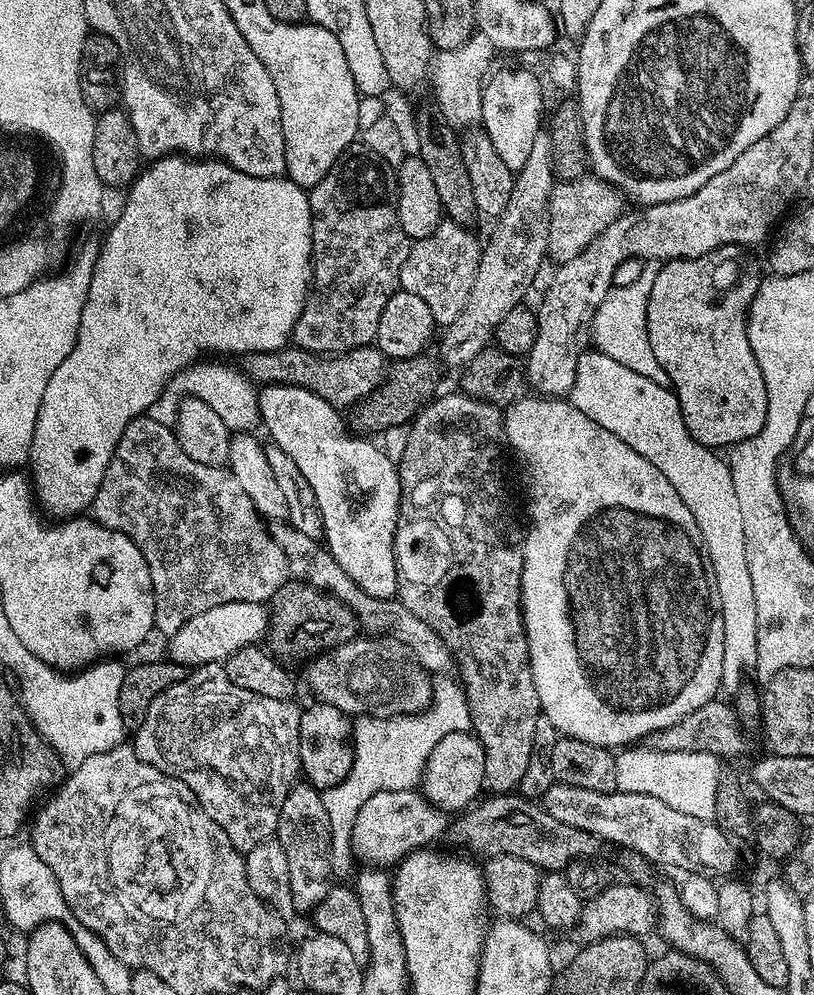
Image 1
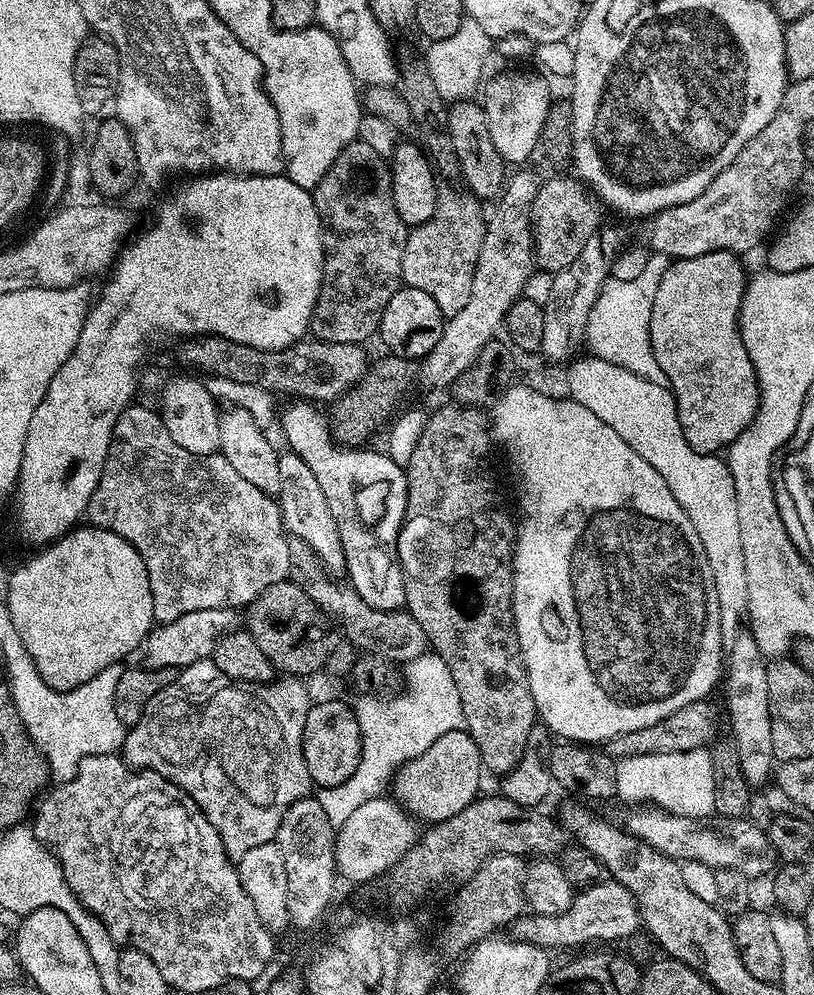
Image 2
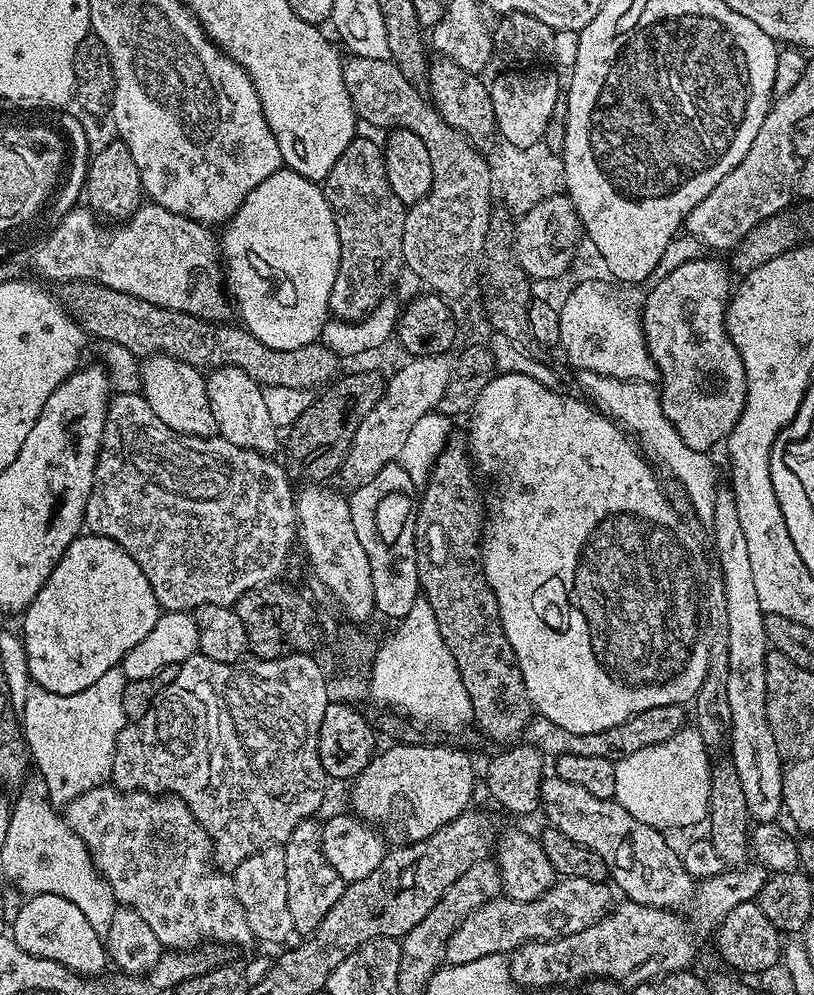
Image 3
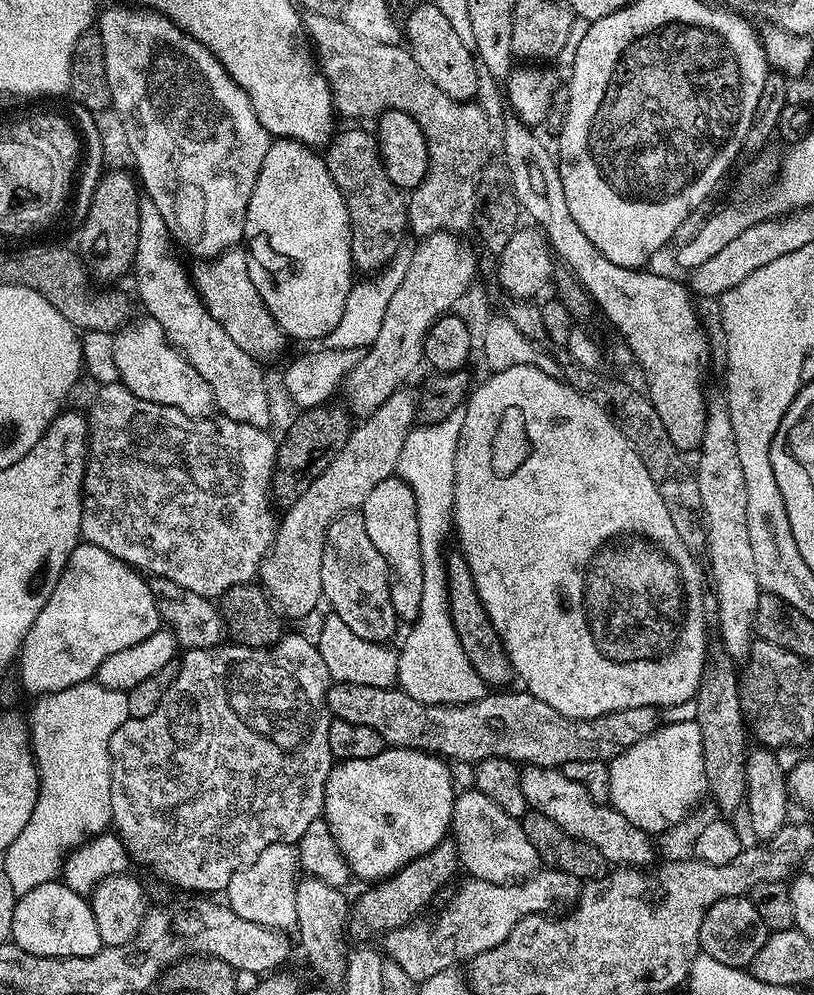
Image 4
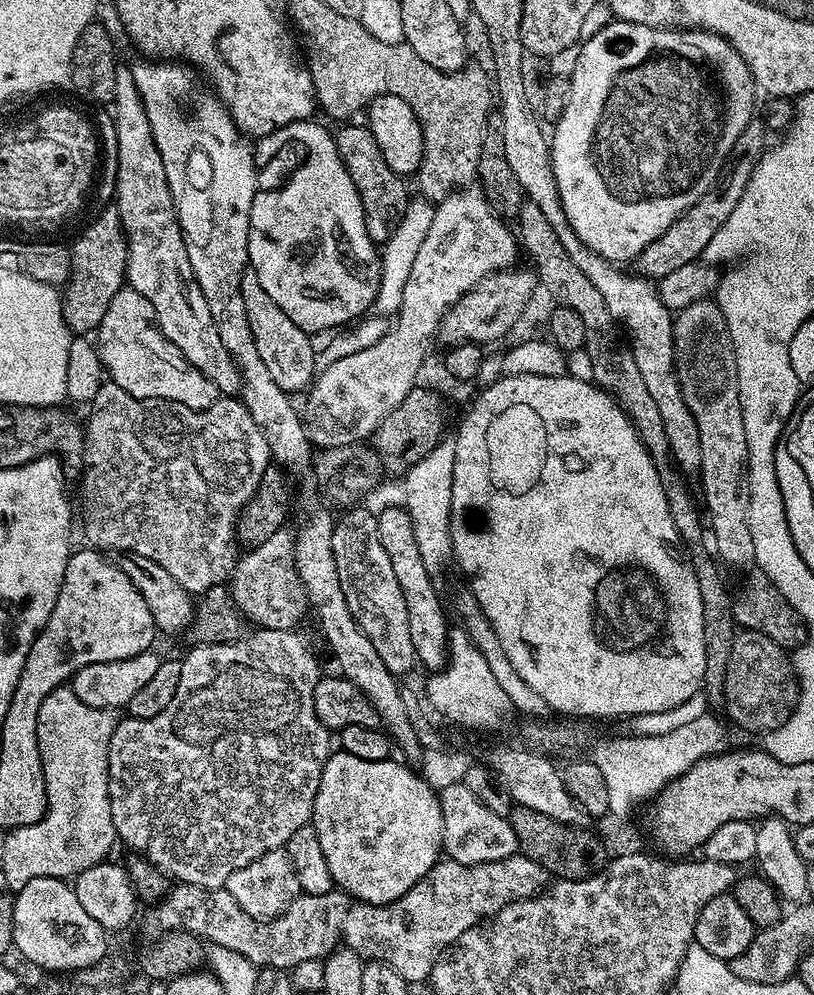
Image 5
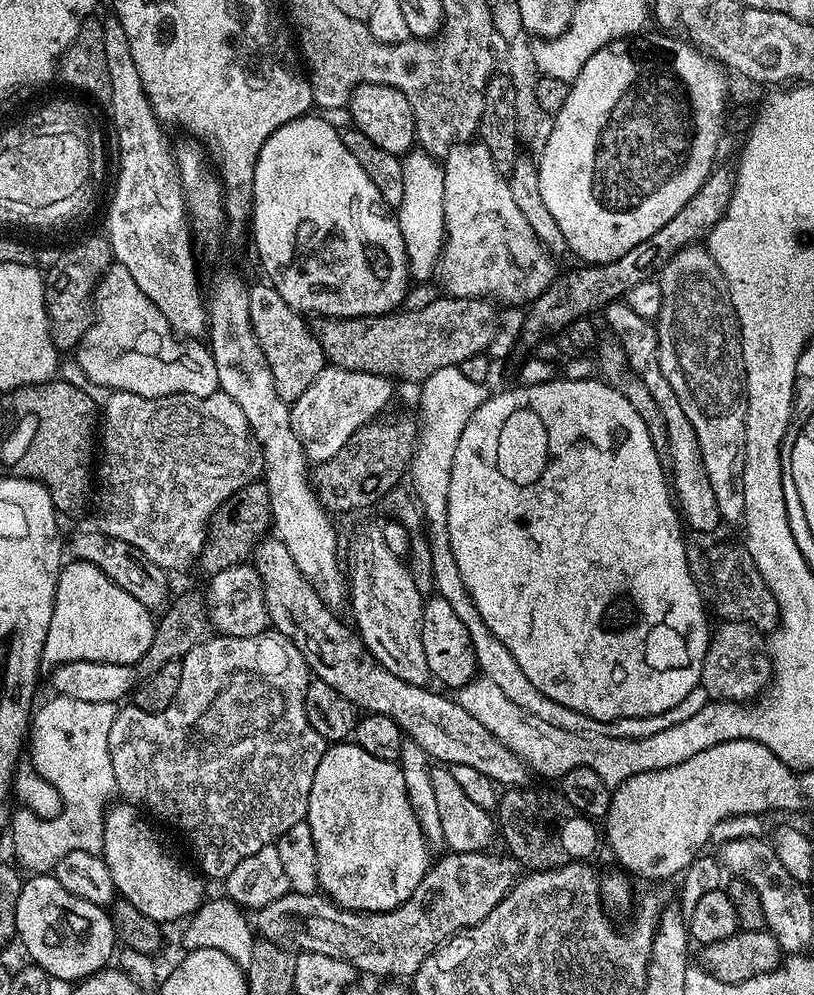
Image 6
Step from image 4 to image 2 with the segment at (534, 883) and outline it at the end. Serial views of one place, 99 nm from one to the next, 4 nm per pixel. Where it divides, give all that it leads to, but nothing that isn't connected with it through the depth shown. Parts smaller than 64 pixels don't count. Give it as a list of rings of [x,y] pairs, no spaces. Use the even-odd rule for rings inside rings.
[[[606,878],[601,884],[579,889],[572,904],[562,914],[521,914],[510,925],[511,939],[521,940],[545,950],[576,948],[579,944],[592,946],[595,940],[622,940],[641,927],[640,907],[634,894],[617,880]]]

